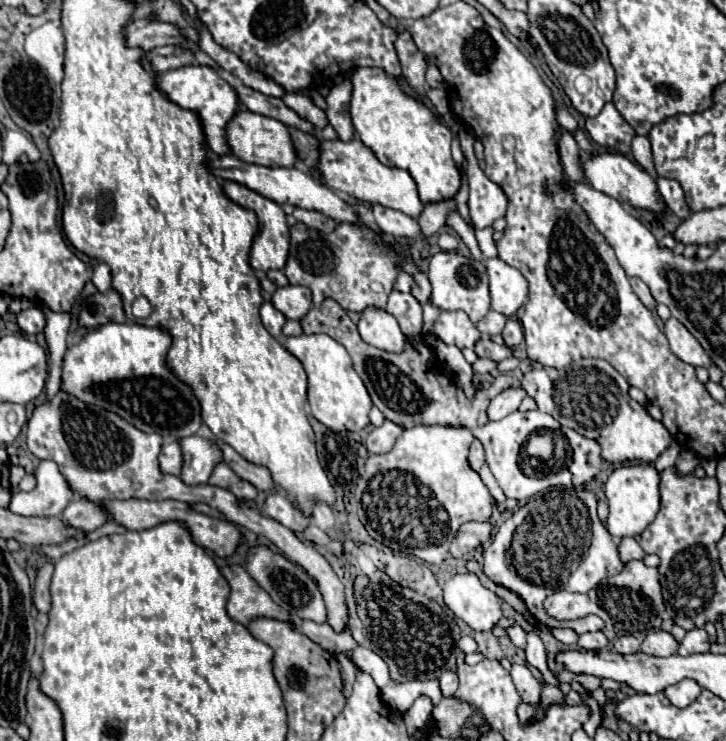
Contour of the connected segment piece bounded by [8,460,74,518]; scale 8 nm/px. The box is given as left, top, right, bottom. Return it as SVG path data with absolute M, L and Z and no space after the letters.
M42 460L36 468L36 480L38 486L32 492L14 492L8 508L20 516L60 516L74 498L74 492L66 484L58 466L50 460Z

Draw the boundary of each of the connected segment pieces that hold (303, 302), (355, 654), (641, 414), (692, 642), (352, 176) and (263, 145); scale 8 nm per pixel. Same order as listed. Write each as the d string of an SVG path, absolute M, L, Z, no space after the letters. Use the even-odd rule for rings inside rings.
M284 286L276 290L272 304L288 320L300 320L312 308L312 292L306 286Z
M358 646L358 648L352 650L350 660L352 660L352 664L354 664L360 672L368 672L380 688L384 688L386 684L392 682L390 676L388 676L388 666L386 666L386 662L384 662L378 654L374 654L372 650Z
M578 360L568 364L564 374L556 368L530 370L514 386L520 386L536 402L540 412L550 414L562 426L568 426L586 438L594 438L602 446L602 458L610 464L624 464L626 460L652 464L674 442L664 424L652 420L644 406L628 396L630 384L606 360Z
M694 628L694 630L686 632L686 638L680 642L678 654L680 654L680 656L702 654L702 652L708 652L708 648L710 648L710 642L708 642L708 634L706 634L706 630Z
M321 140L319 149L320 157L316 170L328 188L344 192L360 202L378 202L386 208L400 210L412 218L418 218L418 214L422 212L424 204L418 198L416 184L410 178L410 174L406 170L380 164L378 158L372 154L372 150L366 148L360 140L352 140L352 142ZM324 160L328 160L328 164Z
M244 108L238 114L234 114L232 120L226 124L226 142L234 156L250 164L276 168L276 166L292 166L296 162L296 152L292 148L288 128L274 118L268 118L268 116L262 116Z

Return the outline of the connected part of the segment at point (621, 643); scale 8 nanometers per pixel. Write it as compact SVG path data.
M626 634L614 640L614 650L620 654L634 654L640 650L640 640L636 640L632 634Z

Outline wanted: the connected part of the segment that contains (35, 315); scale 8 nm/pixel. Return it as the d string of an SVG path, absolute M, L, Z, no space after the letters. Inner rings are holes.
M28 308L28 310L22 310L18 316L16 316L16 322L20 326L20 330L28 336L36 336L38 332L44 330L44 324L46 324L46 318L44 314L38 310L38 308Z

